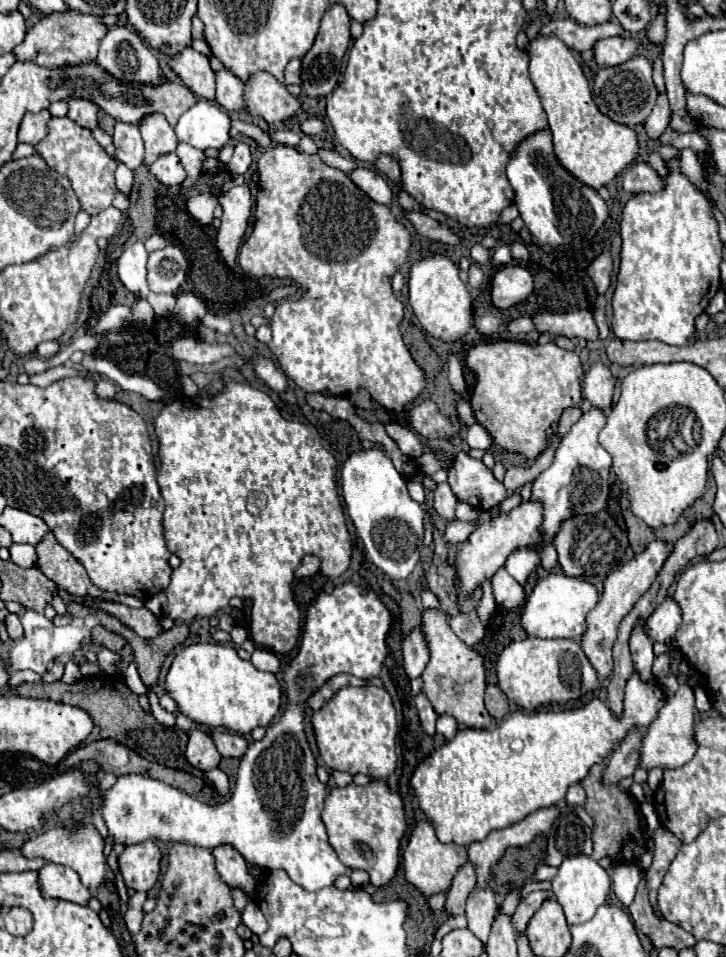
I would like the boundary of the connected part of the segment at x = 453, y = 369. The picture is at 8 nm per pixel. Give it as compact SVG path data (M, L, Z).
M448 353L448 383L450 383L450 389L456 393L456 397L460 397L466 389L466 383L462 377L462 363L454 353Z

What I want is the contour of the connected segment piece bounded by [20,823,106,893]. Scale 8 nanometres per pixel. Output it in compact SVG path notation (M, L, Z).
M92 823L80 827L76 833L72 833L68 827L52 827L40 835L30 837L24 847L20 849L22 855L26 859L36 859L42 857L48 863L58 863L58 865L66 865L72 867L78 875L80 881L86 889L90 889L92 893L104 883L104 875L106 875L106 857L104 857L104 839L100 837L100 833L96 831L96 827Z

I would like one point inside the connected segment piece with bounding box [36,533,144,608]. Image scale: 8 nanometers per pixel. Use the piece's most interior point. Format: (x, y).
(54, 561)

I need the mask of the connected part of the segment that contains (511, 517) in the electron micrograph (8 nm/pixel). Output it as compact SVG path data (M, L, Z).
M524 501L510 513L500 513L498 517L484 521L478 525L478 529L462 543L458 555L456 555L456 569L458 569L458 593L470 593L476 585L482 585L484 579L490 579L508 559L508 555L520 547L534 547L540 553L540 565L544 569L554 569L558 565L556 561L556 549L544 541L542 533L542 503L540 501Z

